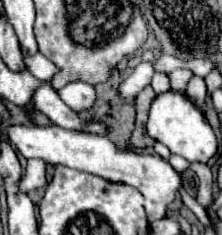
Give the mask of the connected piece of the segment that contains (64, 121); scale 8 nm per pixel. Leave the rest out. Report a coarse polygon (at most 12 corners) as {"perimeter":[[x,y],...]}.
{"perimeter":[[41,83],[33,105],[53,123],[71,131],[105,133],[101,123],[85,123],[49,83]]}

